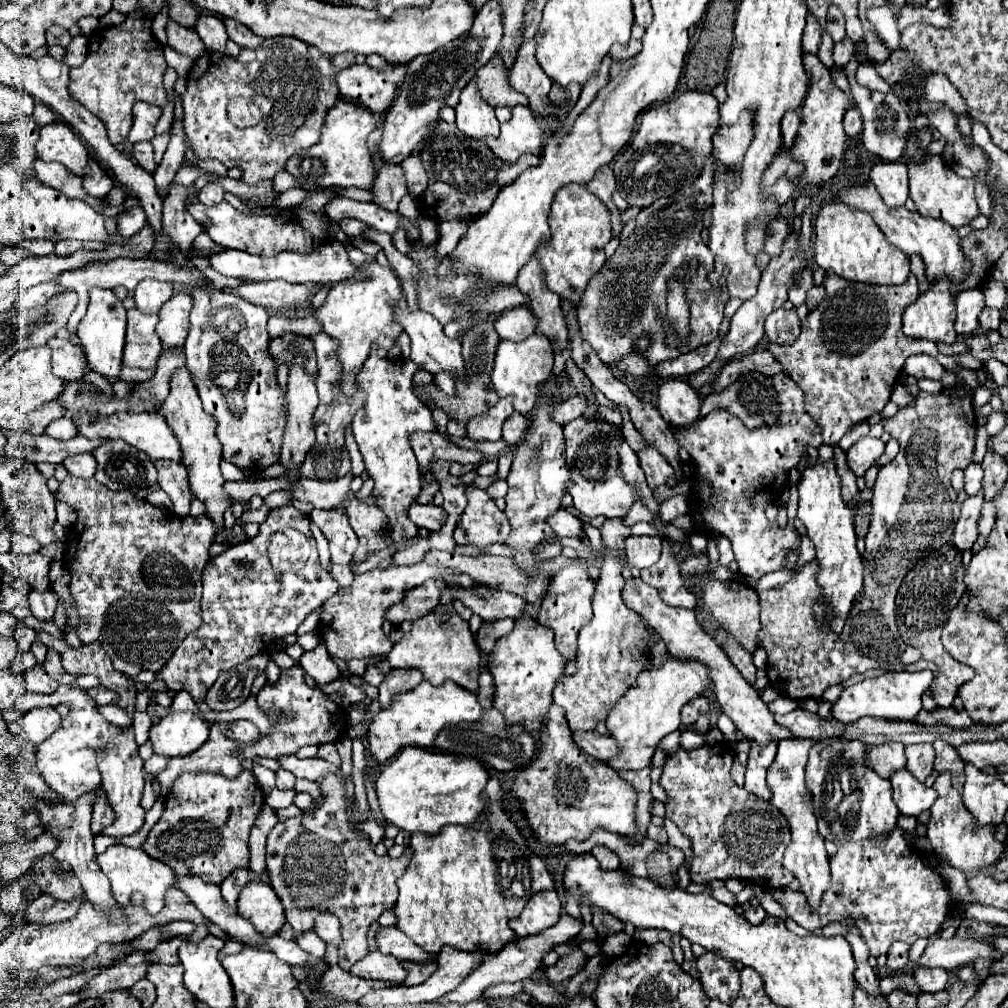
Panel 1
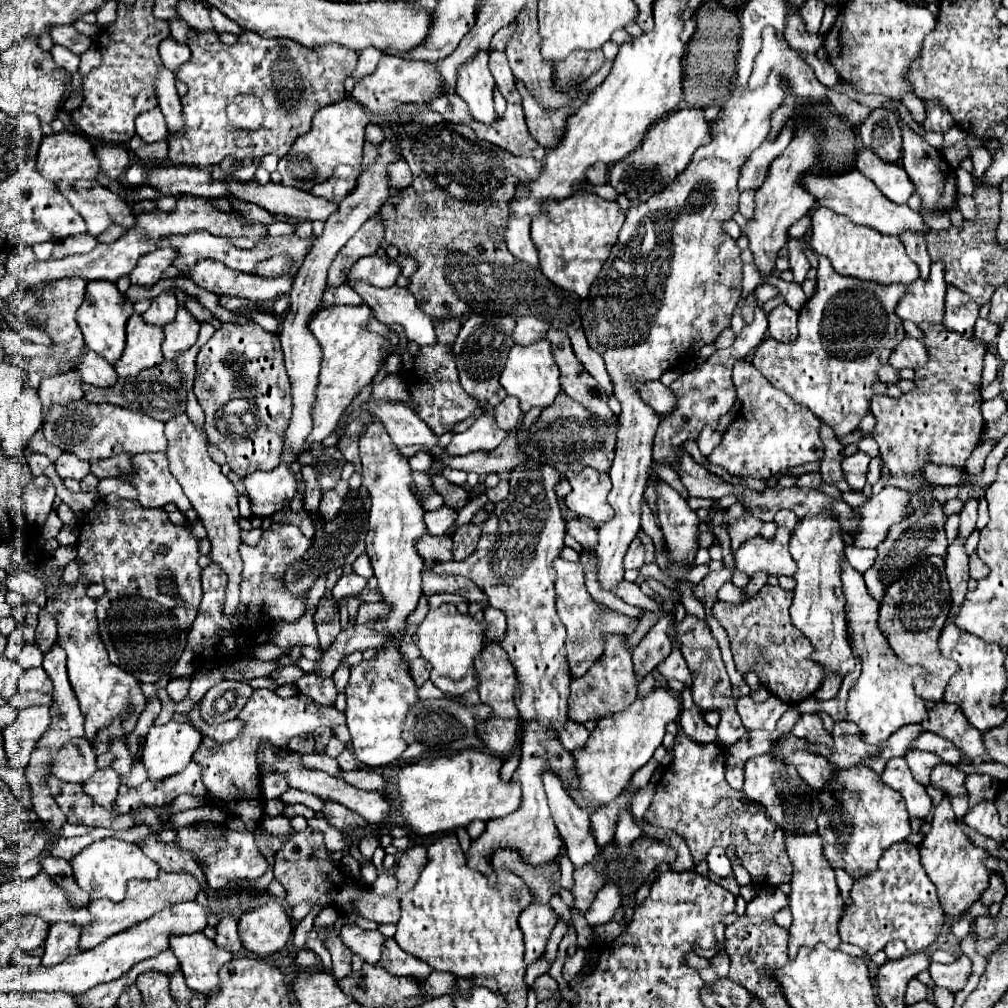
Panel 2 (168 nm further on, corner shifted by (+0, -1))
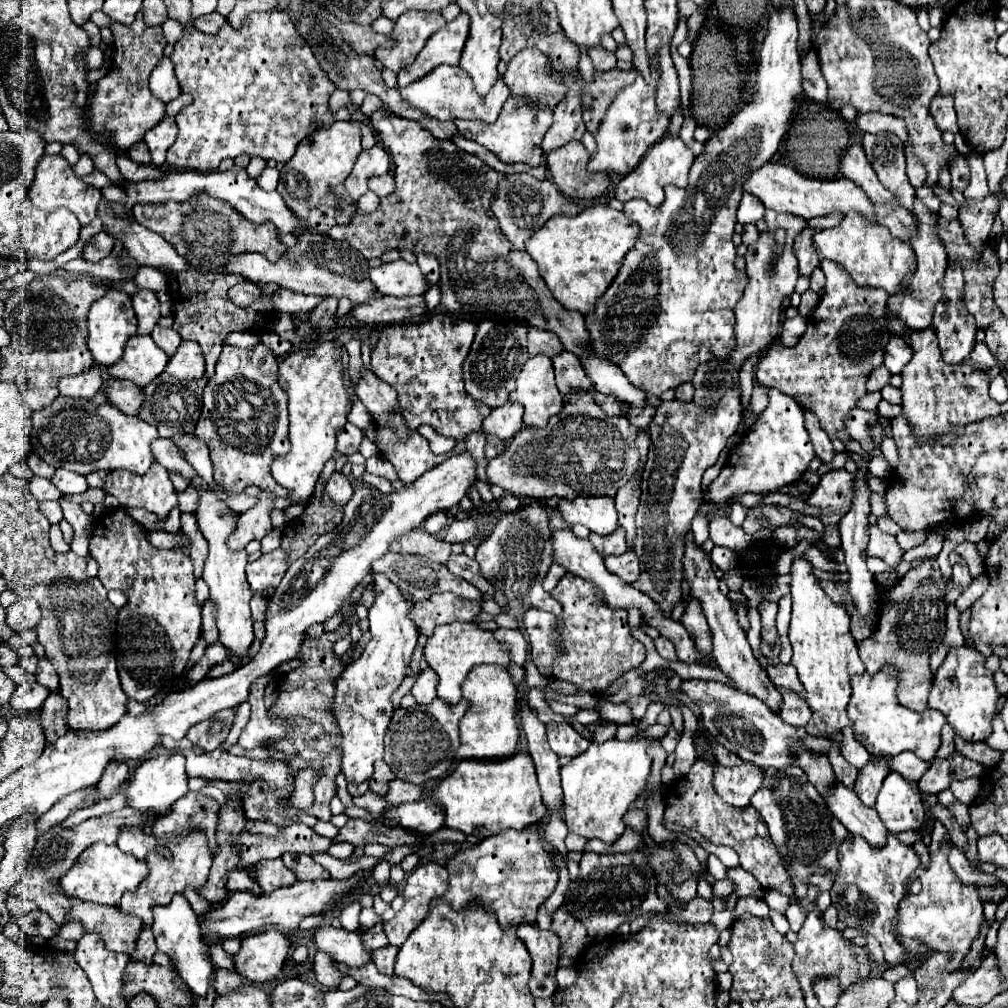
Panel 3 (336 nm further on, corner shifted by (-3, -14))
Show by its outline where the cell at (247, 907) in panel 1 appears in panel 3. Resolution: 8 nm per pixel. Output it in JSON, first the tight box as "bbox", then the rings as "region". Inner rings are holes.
{"bbox":[233,930,289,984],"region":[[[263,930],[241,940],[241,950],[233,956],[237,972],[255,984],[273,980],[287,958],[289,938],[279,930]]]}

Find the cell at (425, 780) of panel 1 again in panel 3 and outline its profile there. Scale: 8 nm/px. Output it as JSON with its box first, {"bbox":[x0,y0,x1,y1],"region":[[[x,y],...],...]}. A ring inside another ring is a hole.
{"bbox":[435,752,547,838],"region":[[[517,752],[513,758],[501,762],[461,760],[453,774],[439,782],[435,788],[435,802],[445,810],[445,826],[473,834],[477,838],[489,838],[501,830],[523,830],[525,826],[545,820],[547,810],[541,802],[541,792],[535,776],[533,760],[527,752]]]}

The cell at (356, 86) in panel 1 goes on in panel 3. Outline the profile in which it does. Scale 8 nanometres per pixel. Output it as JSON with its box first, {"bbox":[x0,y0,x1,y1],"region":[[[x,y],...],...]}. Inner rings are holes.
{"bbox":[399,66,509,122],"region":[[[437,66],[425,78],[421,78],[405,88],[399,88],[399,92],[401,92],[401,96],[405,96],[407,102],[415,104],[421,112],[431,114],[433,118],[443,120],[443,122],[457,120],[457,118],[495,122],[505,100],[509,98],[509,88],[505,86],[505,82],[501,82],[501,78],[493,84],[489,94],[485,94],[485,96],[477,94],[477,90],[473,90],[473,82],[469,82],[469,76],[459,66]]]}

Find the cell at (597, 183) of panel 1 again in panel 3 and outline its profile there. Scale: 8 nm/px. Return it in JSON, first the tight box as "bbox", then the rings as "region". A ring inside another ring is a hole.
{"bbox":[545,142,609,200],"region":[[[569,142],[565,148],[547,152],[545,158],[553,182],[565,196],[573,200],[599,198],[609,186],[607,173],[589,173],[589,170],[585,170],[587,150],[581,142]]]}

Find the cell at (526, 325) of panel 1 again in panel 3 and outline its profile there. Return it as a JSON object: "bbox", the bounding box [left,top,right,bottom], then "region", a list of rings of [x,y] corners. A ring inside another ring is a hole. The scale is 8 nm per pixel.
{"bbox":[529,328,563,358],"region":[[[529,328],[529,356],[537,356],[537,354],[545,354],[549,358],[561,354],[563,346],[559,342],[559,338],[555,334],[549,334],[545,330],[537,330],[537,328]]]}

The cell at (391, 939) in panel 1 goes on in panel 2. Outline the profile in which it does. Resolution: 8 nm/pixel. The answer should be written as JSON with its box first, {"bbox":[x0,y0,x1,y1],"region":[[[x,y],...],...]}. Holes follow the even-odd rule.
{"bbox":[340,925,386,963],"region":[[[344,925],[340,937],[366,963],[378,963],[382,959],[382,949],[384,949],[386,937],[378,929],[376,931],[364,931],[356,925],[354,927]]]}

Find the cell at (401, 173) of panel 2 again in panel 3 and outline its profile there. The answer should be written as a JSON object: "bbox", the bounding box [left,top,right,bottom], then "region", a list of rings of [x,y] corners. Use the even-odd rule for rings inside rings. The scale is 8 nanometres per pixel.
{"bbox":[367,174,395,196],"region":[[[383,174],[383,176],[377,176],[377,178],[369,178],[367,186],[377,196],[389,196],[395,190],[395,180],[393,180],[391,174]]]}

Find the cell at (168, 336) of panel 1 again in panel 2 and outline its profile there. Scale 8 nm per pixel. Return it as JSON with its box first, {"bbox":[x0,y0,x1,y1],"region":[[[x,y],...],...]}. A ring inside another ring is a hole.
{"bbox":[162,307,200,361],"region":[[[180,307],[176,319],[170,325],[164,325],[164,341],[162,341],[164,359],[172,361],[176,353],[190,349],[196,343],[198,329],[200,329],[198,319],[186,307]]]}

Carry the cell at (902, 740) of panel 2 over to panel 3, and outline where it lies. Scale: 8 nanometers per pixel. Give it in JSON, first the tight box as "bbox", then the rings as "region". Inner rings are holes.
{"bbox":[855,760,889,808],"region":[[[879,760],[879,762],[869,762],[861,772],[859,772],[859,778],[855,782],[855,790],[857,790],[857,796],[861,798],[861,802],[869,808],[875,806],[875,798],[879,794],[879,788],[885,780],[885,776],[889,774],[889,766]]]}

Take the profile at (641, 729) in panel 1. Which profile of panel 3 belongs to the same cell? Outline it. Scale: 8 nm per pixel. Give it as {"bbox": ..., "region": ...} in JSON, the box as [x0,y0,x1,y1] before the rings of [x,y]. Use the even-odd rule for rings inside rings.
{"bbox":[561,740,651,846],"region":[[[607,740],[601,746],[591,744],[587,752],[573,758],[561,768],[561,786],[565,794],[563,822],[569,832],[587,840],[599,838],[607,846],[615,844],[625,832],[623,816],[647,786],[651,772],[651,758],[647,756],[647,740],[615,742]]]}

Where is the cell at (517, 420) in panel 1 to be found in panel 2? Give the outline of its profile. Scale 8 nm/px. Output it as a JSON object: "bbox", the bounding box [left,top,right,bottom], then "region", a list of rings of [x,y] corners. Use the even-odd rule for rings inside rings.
{"bbox":[494,397,524,431],"region":[[[506,397],[496,409],[494,409],[494,415],[496,415],[496,421],[498,421],[498,427],[504,429],[504,431],[514,431],[524,413],[520,411],[520,405],[518,405],[518,399],[514,397]]]}

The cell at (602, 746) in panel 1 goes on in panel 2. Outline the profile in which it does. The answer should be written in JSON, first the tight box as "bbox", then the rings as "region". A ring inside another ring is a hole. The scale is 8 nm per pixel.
{"bbox":[560,721,590,751],"region":[[[568,721],[566,727],[560,731],[560,741],[568,751],[576,751],[576,749],[584,747],[588,737],[590,737],[590,733],[586,731],[586,727],[584,725],[576,725],[572,721]]]}

